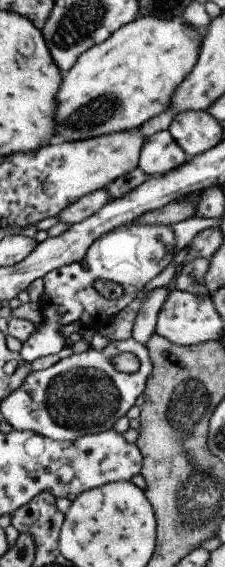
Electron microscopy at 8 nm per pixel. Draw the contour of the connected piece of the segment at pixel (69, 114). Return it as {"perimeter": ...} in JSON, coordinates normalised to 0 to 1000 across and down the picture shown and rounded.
{"perimeter":[[[631,28],[533,46],[458,74],[364,92],[324,116],[276,134],[244,171],[244,233],[209,254],[347,249],[582,231],[662,208],[742,194],[756,176],[804,143],[849,127],[884,95],[889,60],[800,28],[756,34]]]}

